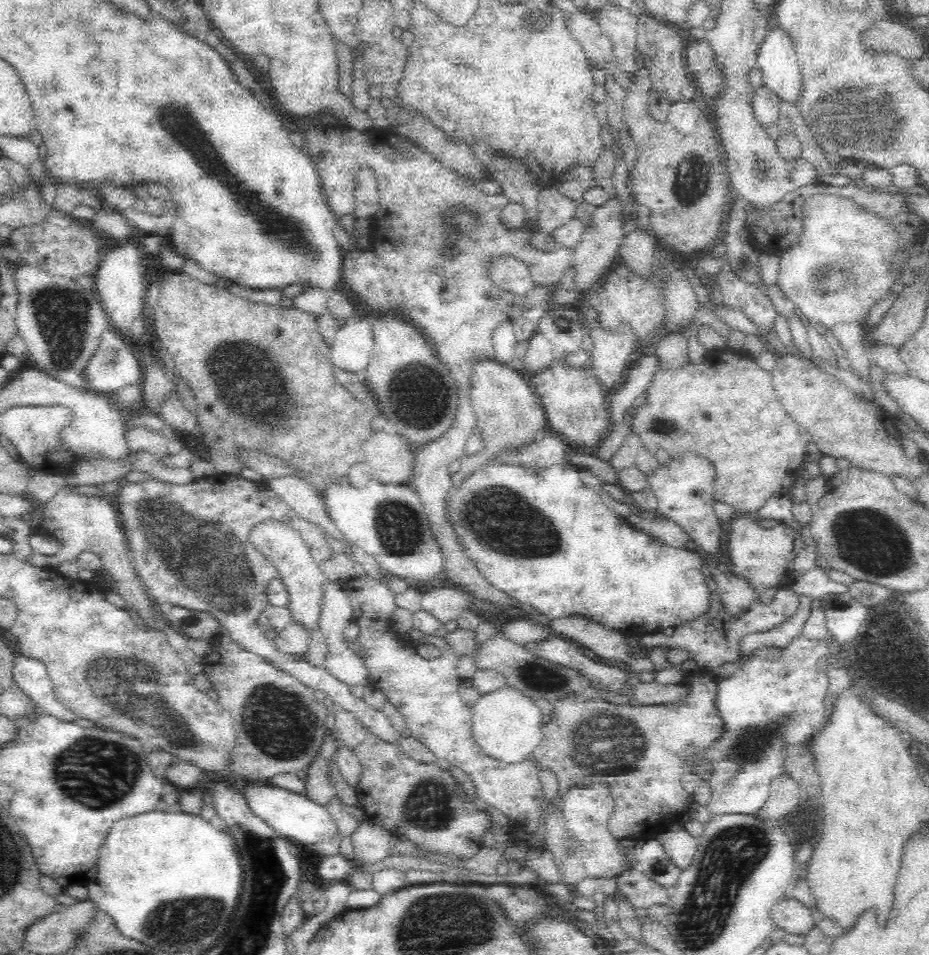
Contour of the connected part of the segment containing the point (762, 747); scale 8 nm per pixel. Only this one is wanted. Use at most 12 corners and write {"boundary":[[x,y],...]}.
{"boundary":[[832,636],[720,680],[710,816],[756,816],[824,728]]}

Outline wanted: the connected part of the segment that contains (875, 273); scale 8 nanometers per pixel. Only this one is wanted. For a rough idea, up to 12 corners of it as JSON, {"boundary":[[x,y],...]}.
{"boundary":[[806,200],[774,288],[812,326],[864,322],[898,276],[890,230],[856,202]]}

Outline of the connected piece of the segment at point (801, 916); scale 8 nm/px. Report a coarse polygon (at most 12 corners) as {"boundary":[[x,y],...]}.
{"boundary":[[790,896],[772,906],[770,920],[788,934],[816,928],[810,910]]}

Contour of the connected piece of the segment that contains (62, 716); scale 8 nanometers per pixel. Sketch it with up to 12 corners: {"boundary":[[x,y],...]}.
{"boundary":[[18,654],[14,678],[34,706],[74,724],[44,662]]}

